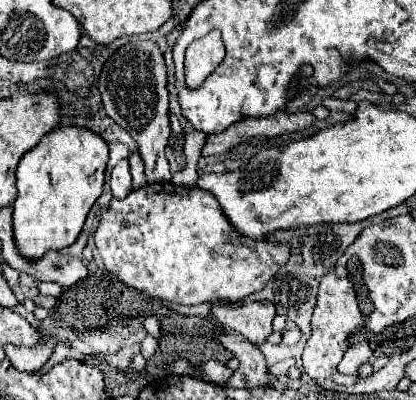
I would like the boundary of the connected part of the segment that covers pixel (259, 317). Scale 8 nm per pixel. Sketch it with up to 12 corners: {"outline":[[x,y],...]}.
{"outline":[[271,301],[213,303],[213,319],[261,345],[271,335]]}

